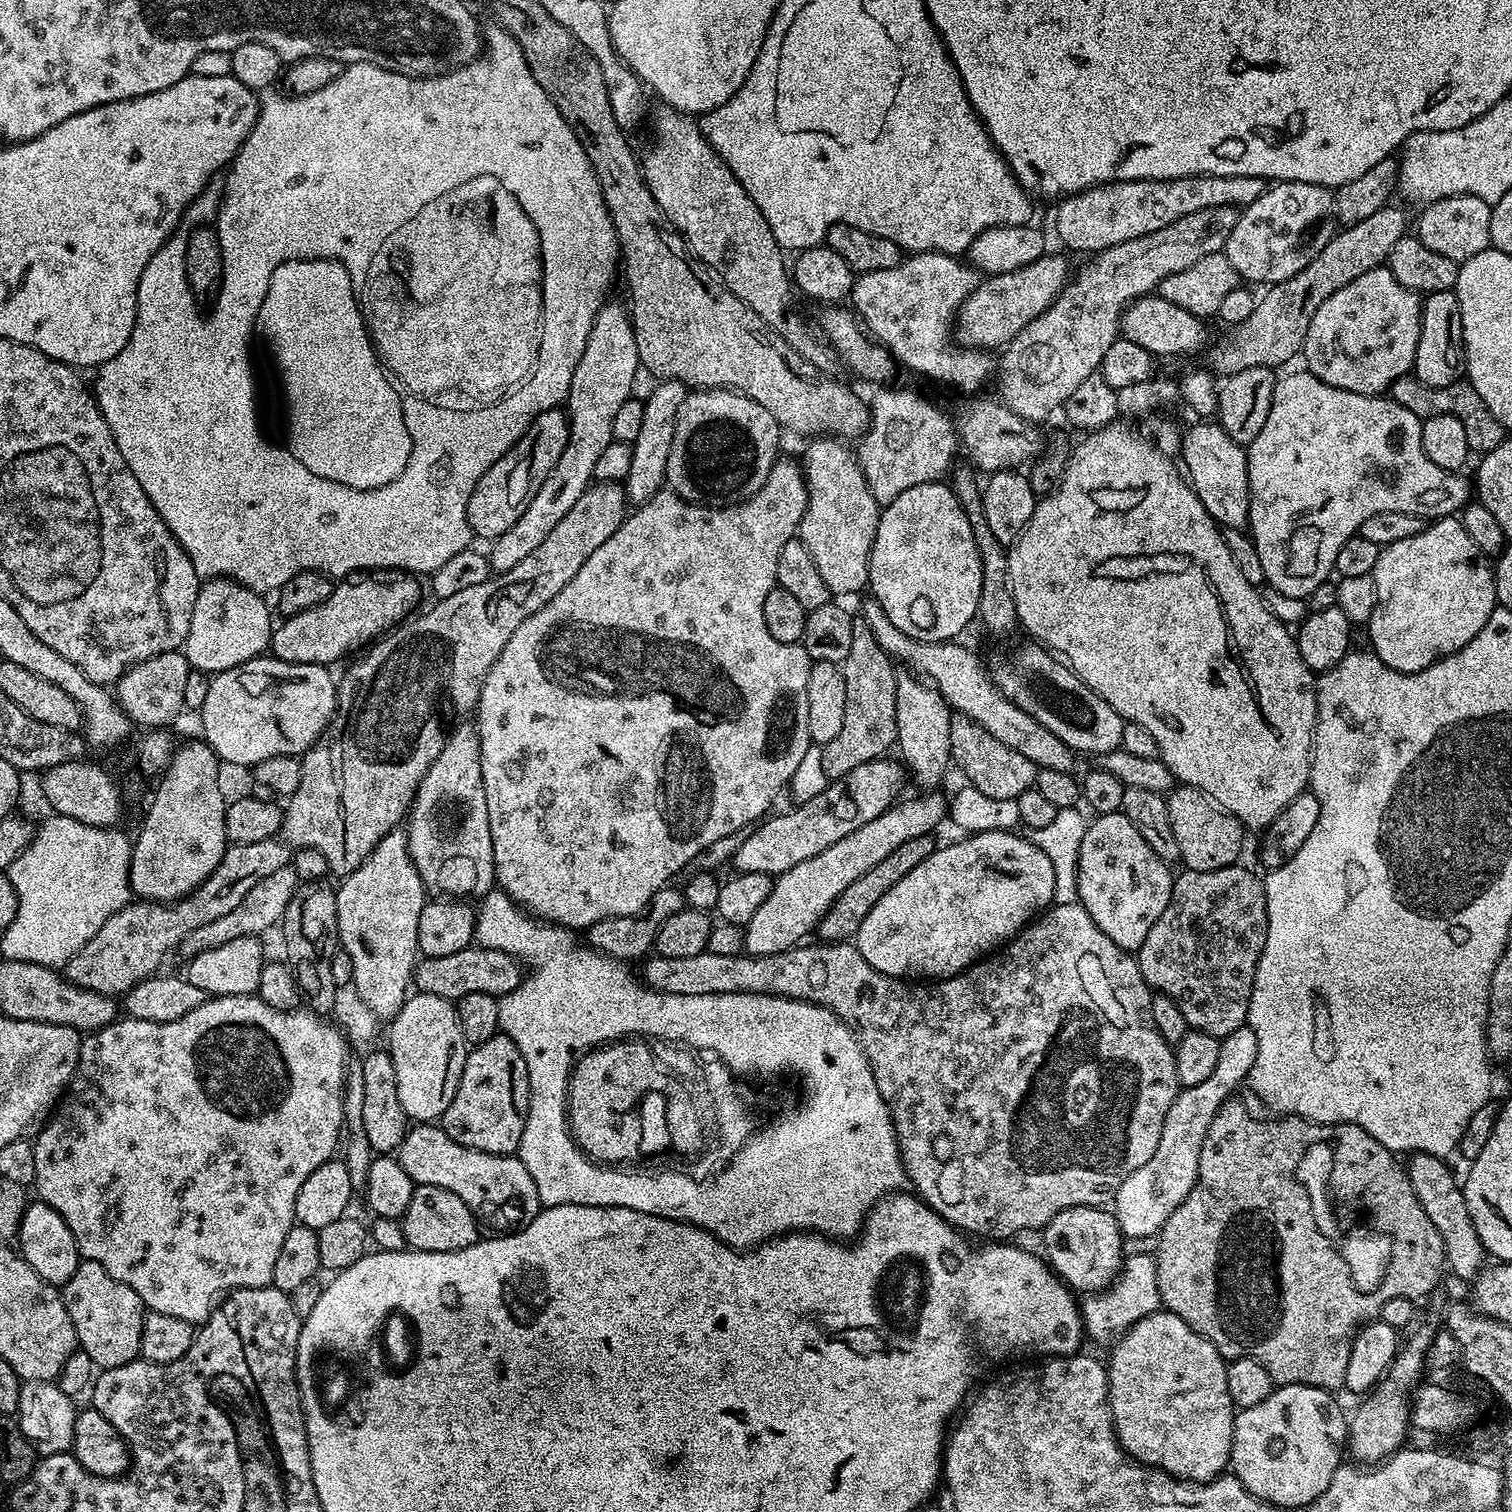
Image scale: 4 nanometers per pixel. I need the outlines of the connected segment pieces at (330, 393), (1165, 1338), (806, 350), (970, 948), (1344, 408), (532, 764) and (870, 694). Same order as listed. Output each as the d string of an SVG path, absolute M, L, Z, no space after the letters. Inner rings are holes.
M293 258L284 260L274 270L274 274L268 283L266 298L260 307L260 313L256 315L258 332L268 339L268 348L272 351L272 356L276 359L276 368L280 371L280 384L284 387L284 408L288 411L288 441L286 447L310 474L316 474L318 478L326 478L330 482L344 484L348 488L357 488L363 492L368 492L371 488L381 488L390 482L394 482L406 470L406 462L410 462L410 450L412 449L412 439L406 430L404 421L404 405L400 404L399 398L389 388L385 381L383 370L377 363L374 350L368 339L363 338L365 331L364 316L360 310L357 293L354 291L354 282L346 270L344 264L339 264L336 260L306 260L303 258Z
M1167 1310L1152 1312L1134 1322L1111 1348L1112 1357L1106 1360L1108 1405L1112 1411L1116 1437L1125 1454L1139 1464L1160 1468L1179 1480L1193 1480L1196 1484L1221 1475L1229 1467L1232 1458L1236 1412L1230 1390L1226 1390L1228 1364L1220 1351L1209 1340L1190 1330L1182 1318Z
M676 109L662 110L654 126L657 144L646 158L641 159L641 168L644 181L647 182L654 200L658 202L665 221L679 235L681 233L684 236L689 248L695 254L693 257L700 258L699 261L719 277L725 288L729 288L739 300L746 302L746 306L750 306L750 310L754 310L754 314L758 314L762 322L770 325L802 359L816 368L821 368L823 372L835 373L837 371L835 368L838 368L838 358L817 325L813 321L811 324L800 312L788 312L788 307L792 304L792 292L794 293L790 268L789 265L788 268L784 265L785 253L774 238L766 218L762 218L762 210L754 206L742 182L734 178L730 166L726 166L724 159L713 150L702 135L699 123L691 115Z
M1012 830L977 832L965 835L962 838L965 840L960 840L957 844L948 844L945 848L944 845L937 847L936 851L930 854L930 858L926 858L926 862L914 866L914 870L910 870L910 874L906 874L906 878L902 878L902 882L897 882L891 890L886 890L886 894L882 894L882 898L878 898L874 910L870 910L870 914L866 914L866 918L862 918L862 926L854 937L855 946L862 954L862 958L866 958L866 962L870 962L870 966L874 966L874 970L887 976L923 978L925 981L932 982L956 976L965 968L973 967L981 958L987 957L989 954L995 953L1001 946L1007 945L1021 928L1025 927L1033 918L1041 915L1054 901L1055 874L1050 859L1038 846L1032 844L1027 835L1015 836L1016 834Z
M1301 370L1301 372L1292 372L1289 376L1281 375L1276 381L1276 389L1274 390L1274 398L1270 402L1270 414L1266 414L1266 422L1262 425L1262 430L1258 430L1258 438L1254 438L1254 442L1247 445L1246 451L1248 453L1248 527L1247 531L1252 537L1254 546L1258 550L1258 559L1262 561L1262 574L1266 581L1267 587L1278 590L1282 594L1290 594L1290 598L1298 598L1304 600L1310 595L1313 590L1323 582L1323 580L1329 579L1333 575L1336 567L1336 559L1338 558L1338 550L1342 550L1342 546L1345 544L1351 536L1357 535L1362 526L1362 522L1366 522L1366 518L1371 518L1373 514L1378 514L1382 510L1398 510L1402 514L1418 514L1425 518L1448 518L1453 514L1459 513L1460 509L1470 500L1470 484L1463 480L1463 475L1460 472L1447 472L1442 470L1442 466L1434 466L1434 462L1430 462L1430 458L1426 458L1426 450L1422 450L1422 421L1419 420L1414 414L1410 414L1410 410L1406 410L1406 406L1398 406L1387 395L1381 394L1378 396L1367 396L1366 394L1354 394L1350 390L1342 390L1341 388L1335 388L1330 386L1326 382L1322 382L1317 376L1312 375L1307 370Z
M777 459L775 466L770 470L766 486L762 486L762 490L758 490L758 494L754 494L749 500L725 503L723 508L714 508L707 504L692 504L671 490L654 493L646 503L632 510L636 512L629 511L625 515L622 526L618 526L618 530L614 534L610 534L610 538L606 538L606 542L602 542L602 546L598 546L598 550L594 550L594 554L590 554L590 558L586 558L586 562L582 562L582 570L578 570L578 574L574 574L574 578L570 578L570 582L566 582L566 586L562 586L562 590L558 590L558 594L554 594L554 598L550 598L550 602L546 602L546 606L542 606L542 610L538 610L538 614L530 614L530 618L526 618L522 622L522 626L518 626L518 630L514 630L510 642L506 642L506 646L502 646L502 654L498 654L498 662L494 662L494 666L490 666L490 670L486 674L486 682L480 691L480 701L476 703L474 727L480 734L480 765L482 766L482 782L486 786L486 814L490 814L490 842L494 846L496 884L499 891L506 893L512 899L513 904L519 904L529 916L541 922L547 922L549 925L569 930L577 930L576 928L586 930L594 922L602 922L606 918L637 916L646 906L646 902L650 902L650 898L654 898L654 894L658 894L658 890L671 881L668 880L671 876L676 878L681 875L690 858L700 851L705 851L706 846L710 846L710 842L718 842L718 838L726 838L726 834L748 828L755 825L761 818L767 817L770 812L768 807L775 802L776 795L783 788L785 791L791 785L794 770L798 770L798 762L802 762L806 750L812 744L810 730L806 726L806 710L808 709L806 706L806 678L810 678L810 670L814 661L809 658L803 643L783 644L778 642L778 638L774 638L770 634L770 630L766 630L766 617L762 614L766 594L770 594L770 590L777 587L778 554L782 554L782 546L786 546L786 542L799 533L802 514L808 505L808 487L804 481L801 465L797 461L795 464L792 460L784 459Z
M863 615L852 618L854 635L850 642L850 654L846 654L842 665L846 678L846 718L842 721L842 731L834 742L820 748L822 770L829 778L844 776L856 766L883 757L884 752L896 742L895 688L897 669L892 657L887 656L878 646L873 631L864 621Z

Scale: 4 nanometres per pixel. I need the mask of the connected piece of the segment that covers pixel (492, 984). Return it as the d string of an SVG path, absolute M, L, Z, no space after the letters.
M469 946L454 954L429 956L417 963L414 973L416 992L441 996L453 1002L466 998L466 994L490 994L497 998L510 994L522 979L521 961L500 950Z

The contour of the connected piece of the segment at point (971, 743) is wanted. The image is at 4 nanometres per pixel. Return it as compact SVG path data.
M953 714L950 718L950 750L955 767L960 767L961 774L966 778L964 780L989 798L1016 800L1018 794L1022 794L1022 790L1035 785L1038 771L1036 764L1030 762L1030 758L1022 758L1022 754L1018 754L1018 750L1010 750L1010 746L998 742L998 738L994 738L994 734L990 734L978 722L974 722L970 718L959 714Z

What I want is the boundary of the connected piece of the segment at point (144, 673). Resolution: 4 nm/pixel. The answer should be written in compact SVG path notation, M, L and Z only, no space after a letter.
M183 651L151 656L121 674L114 685L116 702L133 725L141 724L141 729L160 730L172 726L168 724L174 723L180 712L185 711L184 692L189 671L190 665Z

